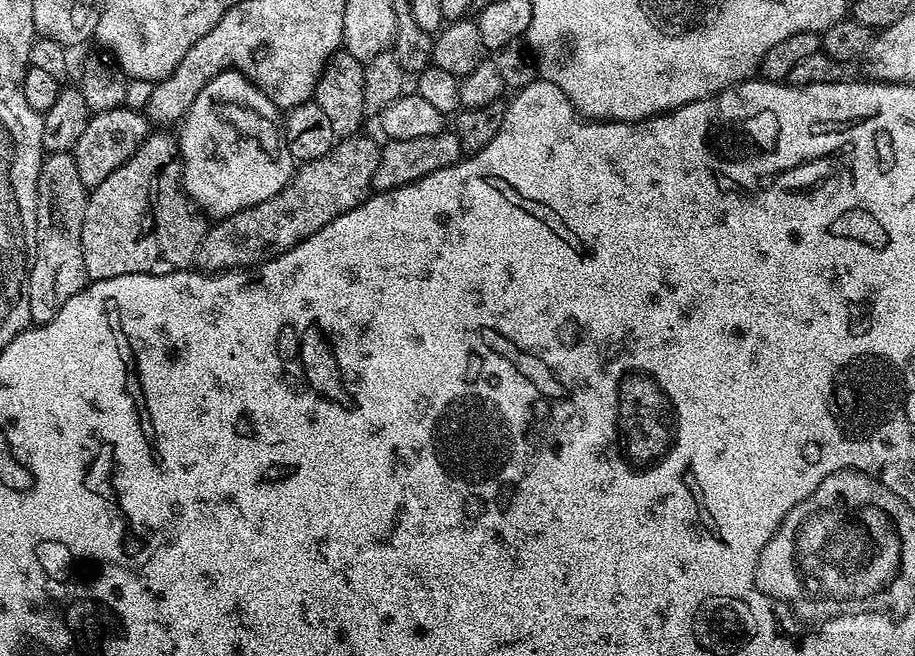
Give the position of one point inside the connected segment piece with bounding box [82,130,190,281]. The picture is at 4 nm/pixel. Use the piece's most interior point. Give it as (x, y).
(119, 212)

